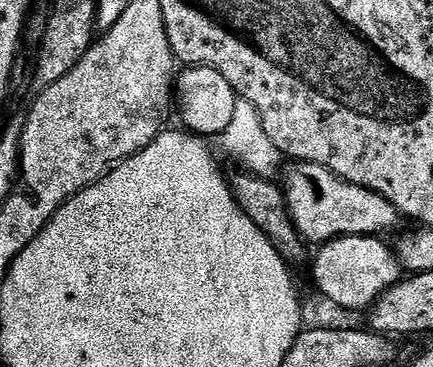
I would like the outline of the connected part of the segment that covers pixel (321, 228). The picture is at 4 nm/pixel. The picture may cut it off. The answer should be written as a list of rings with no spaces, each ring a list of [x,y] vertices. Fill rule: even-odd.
[[[296,161],[284,168],[285,183],[283,190],[289,206],[289,215],[293,218],[295,229],[299,229],[301,238],[309,245],[329,243],[344,235],[384,236],[384,231],[393,231],[397,222],[402,222],[400,211],[379,193],[371,189],[363,189],[359,185],[351,185],[341,179],[330,167],[314,163],[298,163]]]

